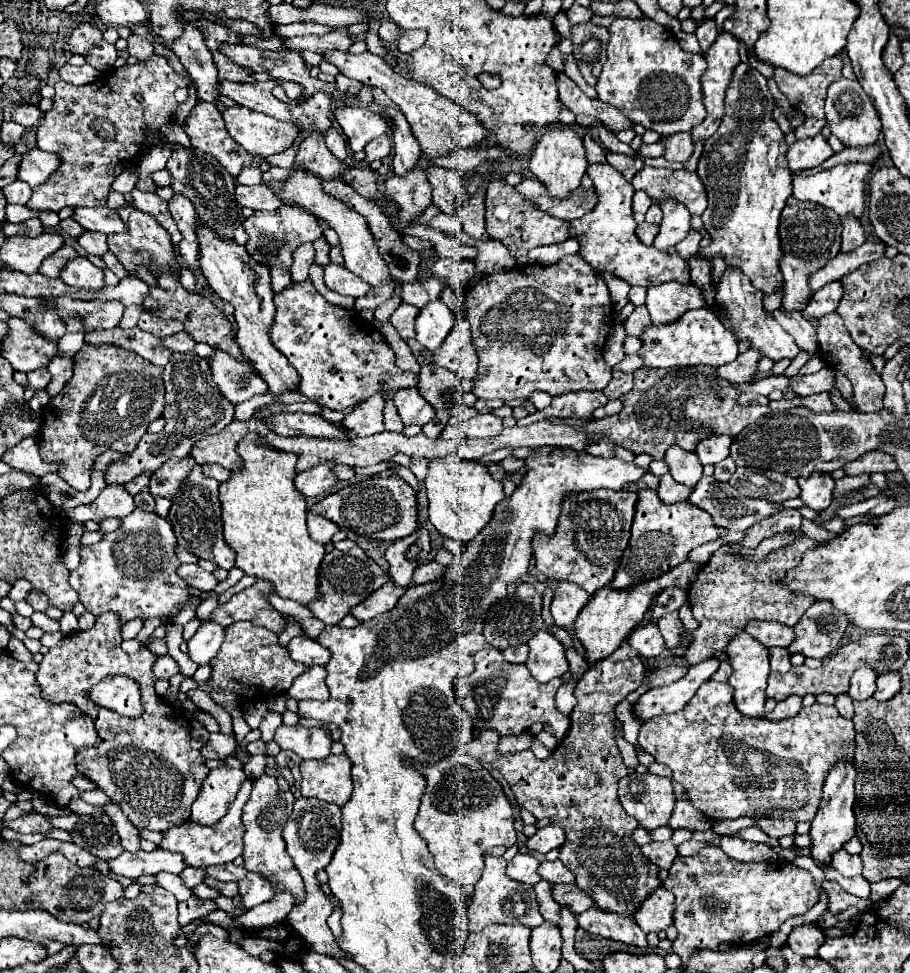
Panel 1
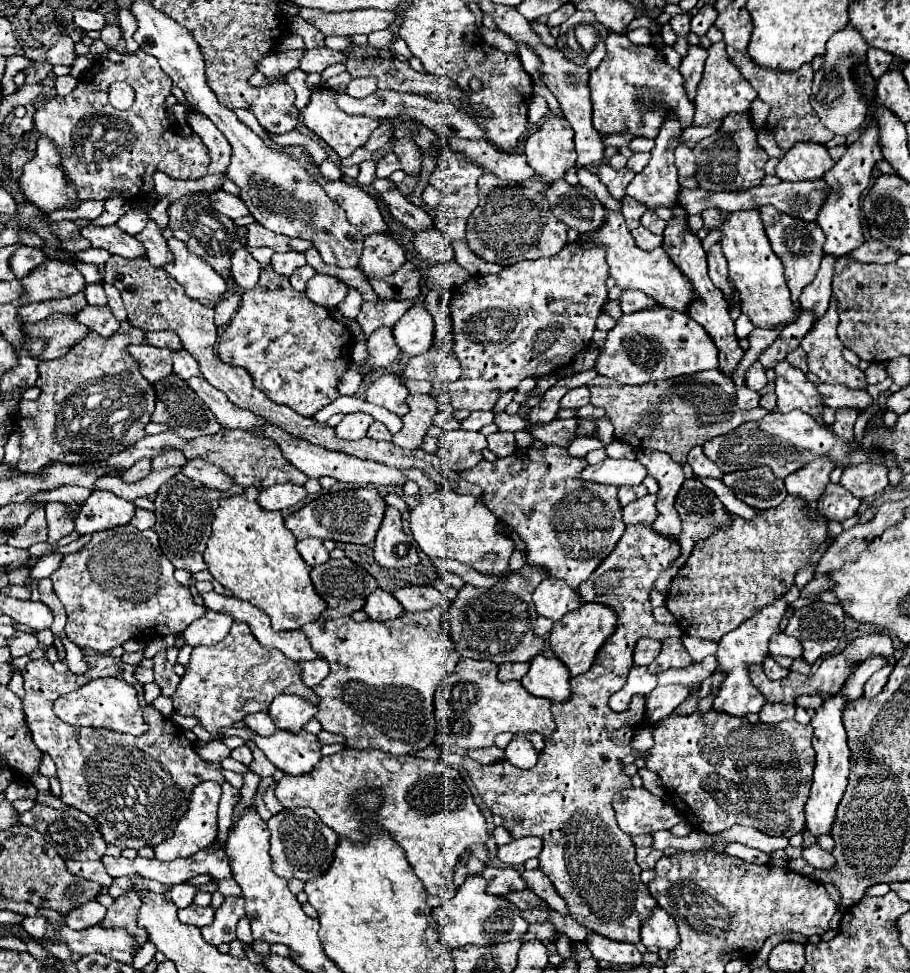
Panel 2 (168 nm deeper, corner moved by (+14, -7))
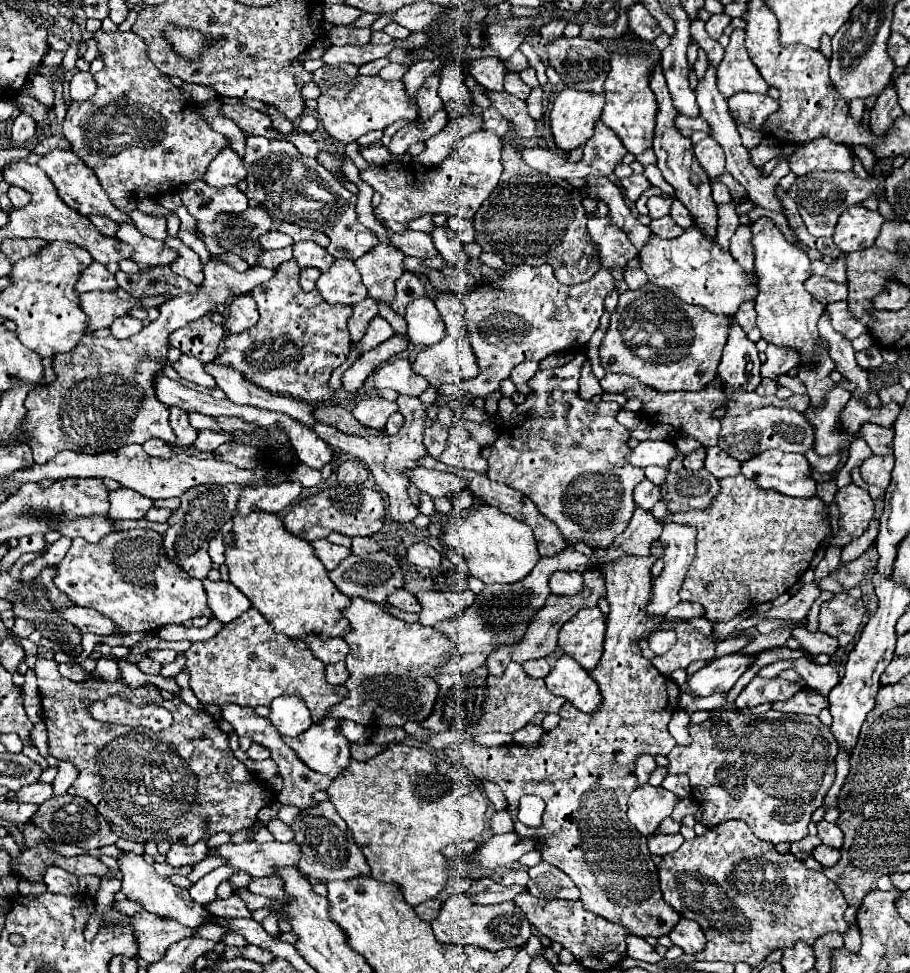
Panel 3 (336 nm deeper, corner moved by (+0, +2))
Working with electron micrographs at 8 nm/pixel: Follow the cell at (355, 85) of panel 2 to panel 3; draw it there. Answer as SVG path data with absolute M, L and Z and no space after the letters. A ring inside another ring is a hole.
M390 63L388 67L384 67L378 75L382 77L382 79L390 79L390 81L398 81L398 79L402 79L404 77L404 73L408 71L408 65L404 65L404 63Z

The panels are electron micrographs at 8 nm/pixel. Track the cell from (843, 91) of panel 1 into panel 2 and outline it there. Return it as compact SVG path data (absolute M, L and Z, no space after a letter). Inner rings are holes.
M848 24L844 30L836 32L828 40L826 50L828 52L824 56L824 64L814 76L810 104L812 104L814 112L818 114L820 122L830 132L834 132L836 136L848 136L848 134L858 132L862 128L862 124L866 120L866 114L868 114L868 106L866 106L860 90L856 88L854 80L852 80L852 64L856 64L858 58L866 60L868 44L864 42L864 38L860 34L856 34L856 28Z

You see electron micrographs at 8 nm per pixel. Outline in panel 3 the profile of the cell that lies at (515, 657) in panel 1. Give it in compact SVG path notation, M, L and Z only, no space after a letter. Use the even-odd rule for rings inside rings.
M532 659L532 661L526 661L522 667L530 677L536 677L536 679L544 679L550 673L550 665L546 659Z

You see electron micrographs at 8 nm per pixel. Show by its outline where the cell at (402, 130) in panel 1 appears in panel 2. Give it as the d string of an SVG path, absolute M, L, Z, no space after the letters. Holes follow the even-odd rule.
M396 186L382 192L380 198L386 202L386 206L394 214L394 218L400 220L404 226L408 226L412 232L420 232L420 230L426 230L432 226L430 216L422 208L416 208Z

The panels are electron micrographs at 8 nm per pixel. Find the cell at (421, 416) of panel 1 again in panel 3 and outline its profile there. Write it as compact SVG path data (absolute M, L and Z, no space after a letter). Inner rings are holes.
M392 359L384 363L374 375L376 389L394 389L402 395L420 397L428 389L426 377L414 373L408 359Z

